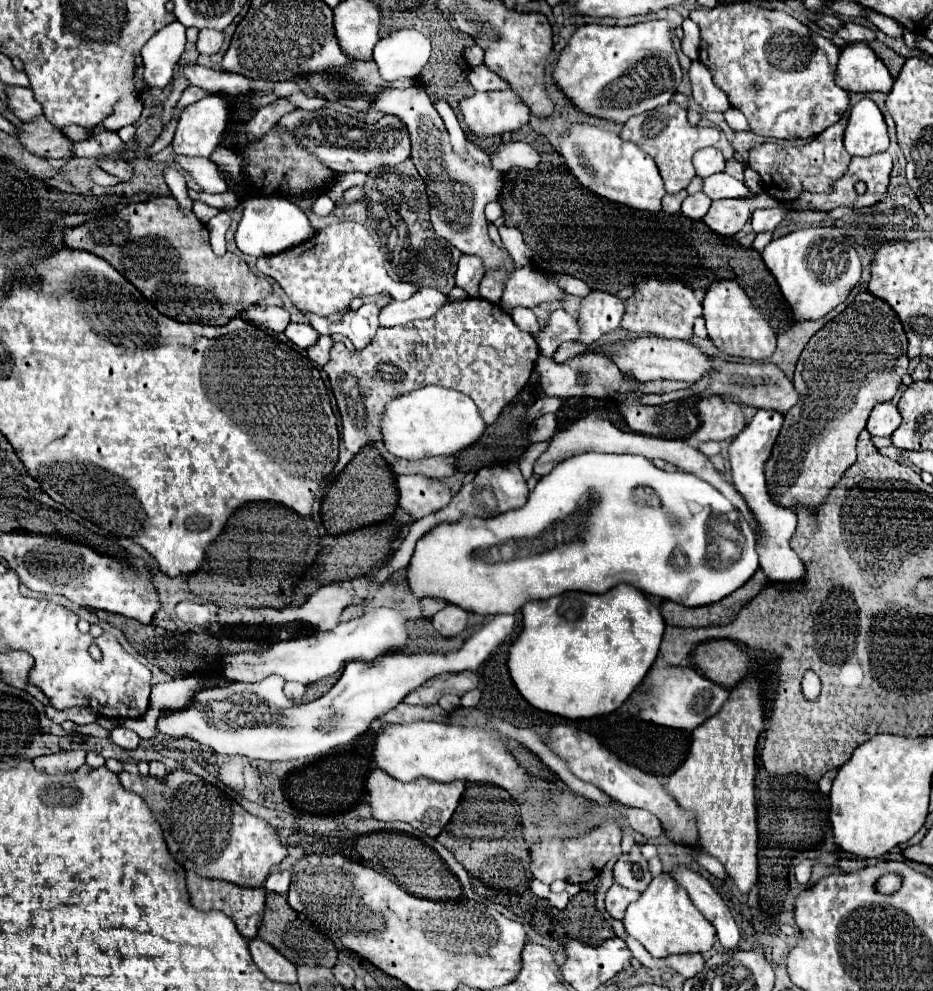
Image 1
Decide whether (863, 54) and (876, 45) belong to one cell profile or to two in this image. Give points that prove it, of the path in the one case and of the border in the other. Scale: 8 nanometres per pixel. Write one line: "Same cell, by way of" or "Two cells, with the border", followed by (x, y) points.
Two cells, with the border (869, 43), (870, 48), (874, 50), (875, 55), (886, 65), (887, 71), (890, 71), (894, 79)

